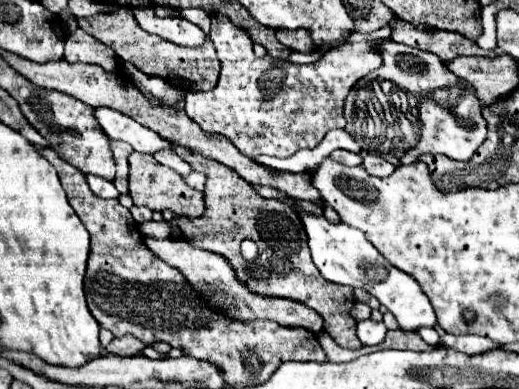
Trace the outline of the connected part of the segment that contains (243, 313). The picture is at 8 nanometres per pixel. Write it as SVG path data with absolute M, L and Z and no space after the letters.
M169 238L169 240L145 240L145 244L161 260L165 260L167 264L179 268L185 274L185 278L189 280L189 284L193 284L193 288L197 288L197 292L201 292L201 296L207 302L211 302L217 310L225 312L227 316L233 316L237 320L267 318L267 320L273 320L277 324L299 326L299 328L305 328L305 330L315 332L315 334L323 330L321 316L317 316L317 312L311 312L311 308L305 308L305 304L297 304L295 300L285 300L285 298L263 298L263 296L249 294L249 290L245 290L245 286L241 286L241 282L237 282L235 272L229 270L229 264L227 264L227 260L223 256L217 256L213 252L205 252L201 248L191 246L185 240L175 240L175 238Z

